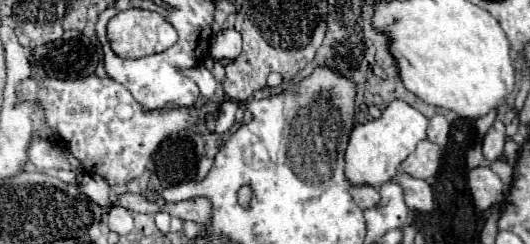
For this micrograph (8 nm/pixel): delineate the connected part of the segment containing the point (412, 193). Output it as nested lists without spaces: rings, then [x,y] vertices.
[[[397,173],[393,183],[399,183],[399,187],[403,187],[405,203],[411,211],[431,213],[435,209],[435,195],[433,195],[433,189],[427,181],[415,179],[405,173]]]

